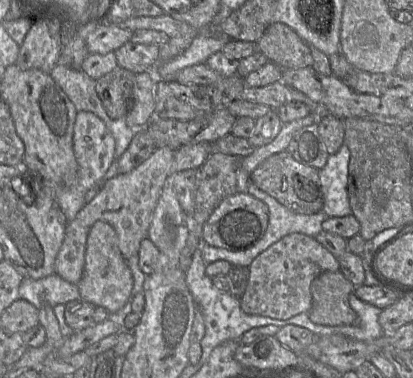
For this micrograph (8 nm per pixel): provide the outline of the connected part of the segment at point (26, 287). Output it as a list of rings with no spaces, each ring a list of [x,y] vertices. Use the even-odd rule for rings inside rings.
[[[56,274],[40,279],[23,277],[18,294],[19,298],[29,301],[38,310],[44,304],[50,304],[58,320],[61,335],[66,338],[73,333],[65,322],[64,305],[73,300],[81,300],[77,284],[67,282]]]

